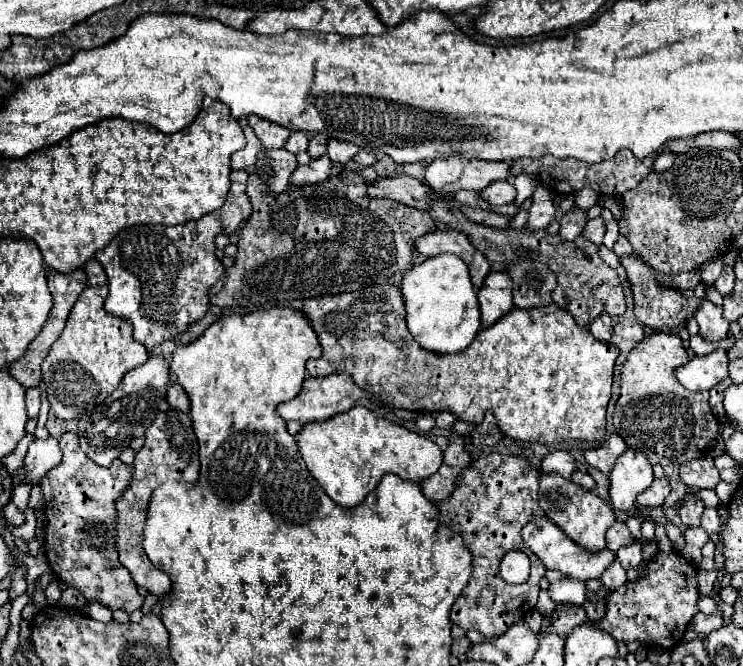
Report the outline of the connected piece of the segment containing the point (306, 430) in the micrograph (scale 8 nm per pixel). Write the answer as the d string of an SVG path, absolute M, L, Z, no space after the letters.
M353 406L351 410L327 420L307 422L297 432L295 440L311 476L333 502L347 508L363 502L389 472L401 476L403 480L421 482L423 478L435 474L443 462L441 448L429 436L415 434L385 418L377 418L365 406Z

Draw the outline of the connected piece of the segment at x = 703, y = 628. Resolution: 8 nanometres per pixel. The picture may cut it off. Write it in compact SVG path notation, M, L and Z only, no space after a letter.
M715 612L715 614L695 614L693 620L691 620L691 630L693 632L699 632L699 634L711 634L713 630L721 628L723 626L723 618L721 618L721 612Z

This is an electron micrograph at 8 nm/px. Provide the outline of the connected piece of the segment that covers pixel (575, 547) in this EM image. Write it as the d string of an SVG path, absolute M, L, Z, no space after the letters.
M547 518L533 520L533 522L525 524L521 530L521 536L523 536L525 544L529 546L529 550L541 558L545 568L555 568L555 570L563 572L565 576L577 578L581 582L587 582L591 578L601 578L605 568L609 568L615 562L615 554L611 550L603 548L603 552L601 550L599 552L587 552L579 544L575 544L559 526L551 524L551 520L547 520Z

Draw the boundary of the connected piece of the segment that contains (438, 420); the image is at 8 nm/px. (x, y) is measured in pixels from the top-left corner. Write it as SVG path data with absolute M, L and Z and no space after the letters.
M447 411L437 412L437 414L433 414L433 418L435 418L435 426L437 426L437 428L447 430L451 430L457 420L455 416L451 414L451 412Z

